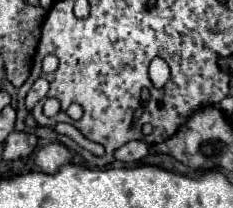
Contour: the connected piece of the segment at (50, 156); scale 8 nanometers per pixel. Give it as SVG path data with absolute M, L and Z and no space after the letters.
M51 142L35 154L35 164L45 174L55 174L55 170L59 170L69 160L71 160L71 152L59 142Z

